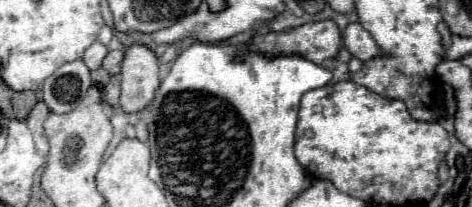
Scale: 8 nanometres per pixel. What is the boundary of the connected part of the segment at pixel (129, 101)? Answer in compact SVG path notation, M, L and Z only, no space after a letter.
M131 45L121 67L121 111L139 113L159 87L159 59L145 45Z

